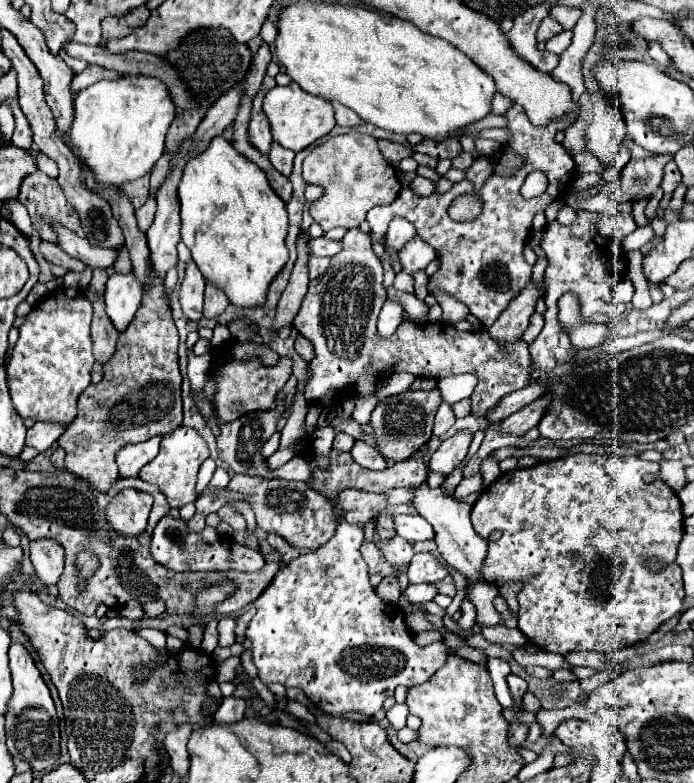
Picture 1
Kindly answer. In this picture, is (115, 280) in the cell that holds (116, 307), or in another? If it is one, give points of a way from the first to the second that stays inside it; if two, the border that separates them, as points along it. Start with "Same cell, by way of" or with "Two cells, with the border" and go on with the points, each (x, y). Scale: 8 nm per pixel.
Same cell, by way of (115, 305)

